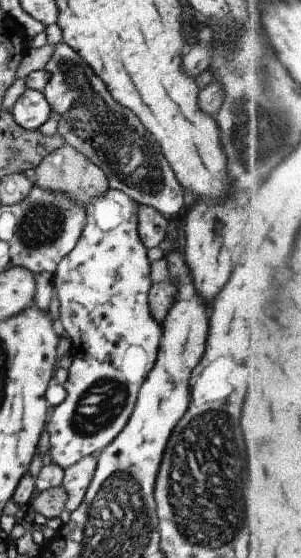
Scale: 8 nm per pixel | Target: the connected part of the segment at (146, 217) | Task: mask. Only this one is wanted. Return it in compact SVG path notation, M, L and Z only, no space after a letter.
M140 206L137 212L137 235L140 244L147 250L161 245L167 233L168 221L147 206Z

